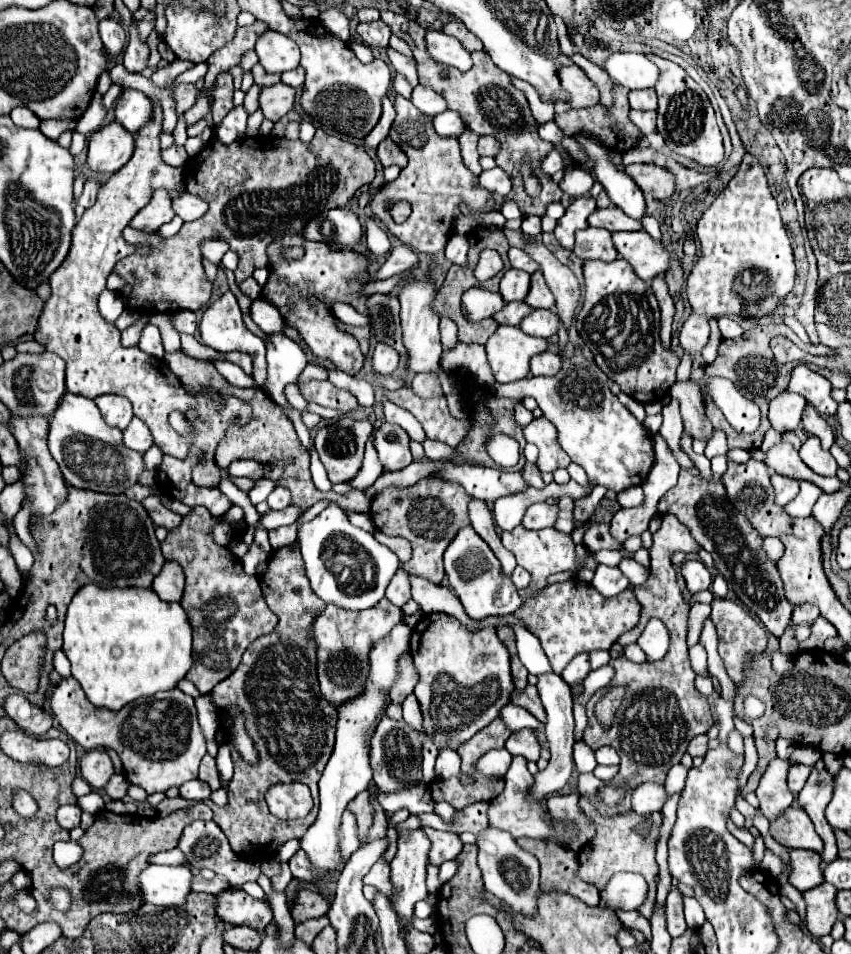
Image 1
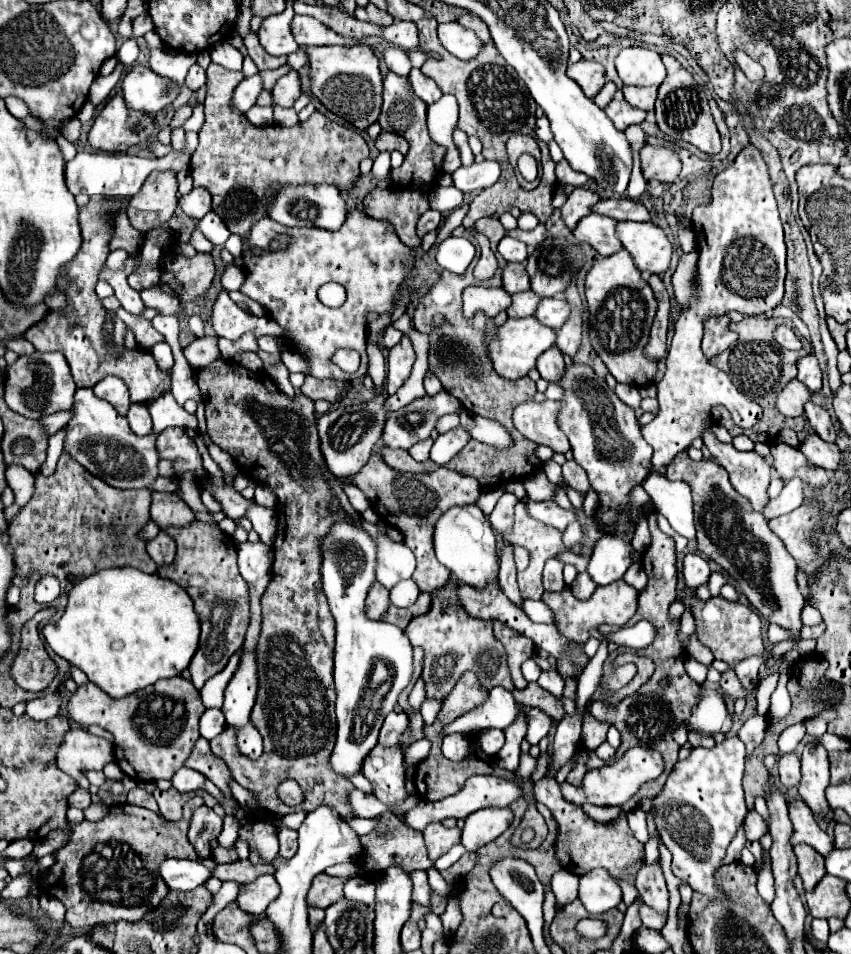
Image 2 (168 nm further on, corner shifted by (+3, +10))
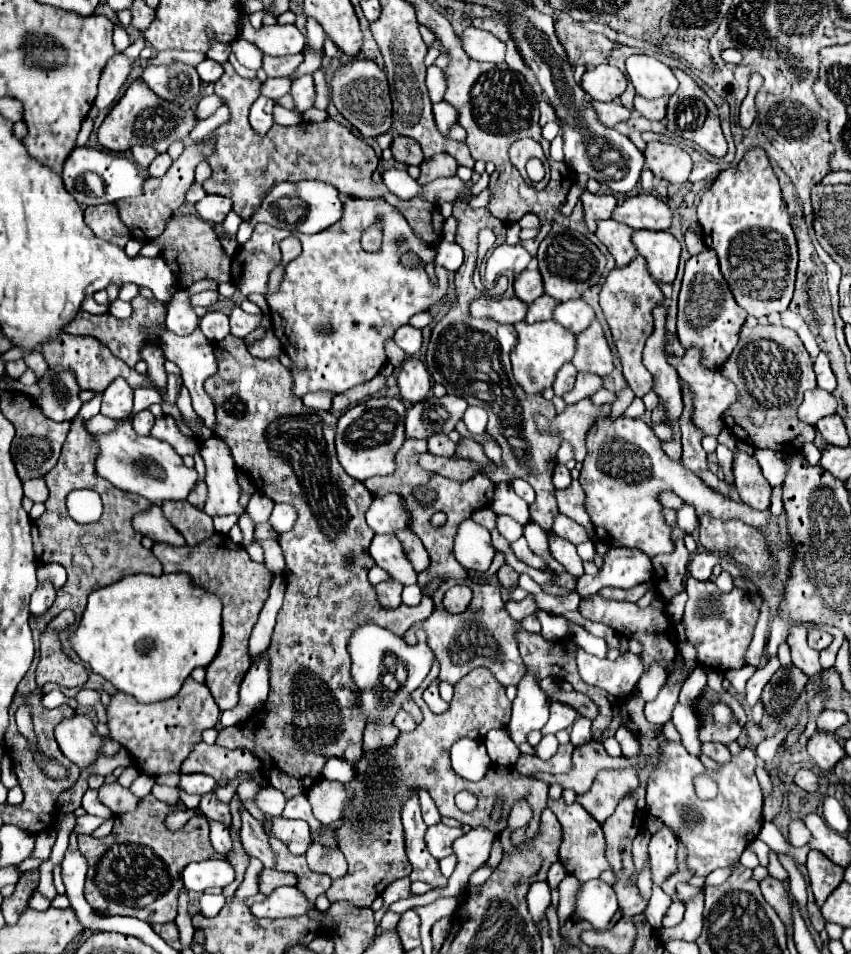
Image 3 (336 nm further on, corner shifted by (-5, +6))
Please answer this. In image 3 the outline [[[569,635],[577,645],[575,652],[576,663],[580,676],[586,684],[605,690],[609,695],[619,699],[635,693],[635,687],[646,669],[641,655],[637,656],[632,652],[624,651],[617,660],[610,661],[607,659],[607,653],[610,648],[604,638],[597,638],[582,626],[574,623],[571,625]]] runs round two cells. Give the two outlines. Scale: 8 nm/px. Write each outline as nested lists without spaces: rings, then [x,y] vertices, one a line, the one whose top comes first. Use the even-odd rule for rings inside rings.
[[[574,623],[571,625],[569,635],[577,647],[584,649],[589,654],[600,659],[607,659],[607,653],[610,648],[604,638],[597,638],[590,632],[587,632],[582,626]]]
[[[579,647],[575,653],[582,680],[619,699],[635,693],[635,687],[645,673],[641,655],[629,651],[624,651],[614,661],[600,659]]]

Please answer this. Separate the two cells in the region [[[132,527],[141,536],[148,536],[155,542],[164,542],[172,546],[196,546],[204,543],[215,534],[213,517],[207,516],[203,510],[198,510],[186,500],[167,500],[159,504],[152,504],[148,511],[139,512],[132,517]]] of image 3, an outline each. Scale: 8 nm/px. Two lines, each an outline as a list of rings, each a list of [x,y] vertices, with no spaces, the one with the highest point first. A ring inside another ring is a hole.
[[[167,500],[160,503],[163,514],[172,523],[173,528],[184,536],[187,545],[204,543],[215,534],[213,517],[207,516],[186,500]]]
[[[152,504],[148,511],[139,512],[132,517],[132,527],[141,536],[148,536],[155,542],[164,542],[172,546],[186,546],[184,536],[173,528],[172,523],[163,514],[159,504]]]

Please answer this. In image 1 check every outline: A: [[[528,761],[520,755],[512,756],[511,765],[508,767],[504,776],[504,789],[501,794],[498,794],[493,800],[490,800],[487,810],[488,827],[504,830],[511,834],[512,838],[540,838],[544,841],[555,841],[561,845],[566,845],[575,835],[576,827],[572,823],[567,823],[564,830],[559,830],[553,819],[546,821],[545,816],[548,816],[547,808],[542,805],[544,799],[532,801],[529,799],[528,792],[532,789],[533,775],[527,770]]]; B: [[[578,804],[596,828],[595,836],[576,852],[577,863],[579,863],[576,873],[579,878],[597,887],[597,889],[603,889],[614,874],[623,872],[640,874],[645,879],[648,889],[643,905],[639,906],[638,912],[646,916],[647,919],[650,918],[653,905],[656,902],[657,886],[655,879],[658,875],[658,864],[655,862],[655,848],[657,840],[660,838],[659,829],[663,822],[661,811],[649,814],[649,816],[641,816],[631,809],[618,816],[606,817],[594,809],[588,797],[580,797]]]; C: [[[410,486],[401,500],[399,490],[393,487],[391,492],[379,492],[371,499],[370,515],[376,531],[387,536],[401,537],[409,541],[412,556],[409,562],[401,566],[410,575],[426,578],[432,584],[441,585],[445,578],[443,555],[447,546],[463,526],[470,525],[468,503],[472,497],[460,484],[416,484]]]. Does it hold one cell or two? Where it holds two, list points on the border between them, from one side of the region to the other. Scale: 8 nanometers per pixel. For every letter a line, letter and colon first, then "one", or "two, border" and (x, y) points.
A: one
B: one
C: one

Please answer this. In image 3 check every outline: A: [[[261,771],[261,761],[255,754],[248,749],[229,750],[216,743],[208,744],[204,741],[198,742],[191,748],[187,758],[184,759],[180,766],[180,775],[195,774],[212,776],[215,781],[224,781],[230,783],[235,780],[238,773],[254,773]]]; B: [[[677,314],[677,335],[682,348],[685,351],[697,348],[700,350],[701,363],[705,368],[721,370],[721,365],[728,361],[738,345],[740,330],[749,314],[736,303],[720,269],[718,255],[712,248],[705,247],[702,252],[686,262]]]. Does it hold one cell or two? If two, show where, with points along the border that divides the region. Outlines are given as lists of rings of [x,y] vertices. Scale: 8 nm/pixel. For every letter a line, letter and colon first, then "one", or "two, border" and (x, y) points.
A: one
B: one

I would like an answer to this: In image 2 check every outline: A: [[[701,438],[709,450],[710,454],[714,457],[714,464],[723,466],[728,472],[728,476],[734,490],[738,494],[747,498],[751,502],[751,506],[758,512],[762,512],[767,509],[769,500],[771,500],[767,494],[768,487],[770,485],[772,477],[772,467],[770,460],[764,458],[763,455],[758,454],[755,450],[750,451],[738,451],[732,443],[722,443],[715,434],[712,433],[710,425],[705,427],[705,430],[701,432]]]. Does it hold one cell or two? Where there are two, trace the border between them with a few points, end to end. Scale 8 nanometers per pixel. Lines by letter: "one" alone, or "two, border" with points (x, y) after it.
A: one

